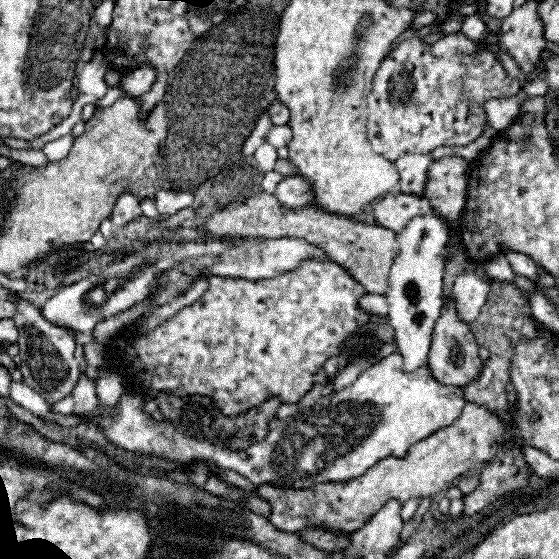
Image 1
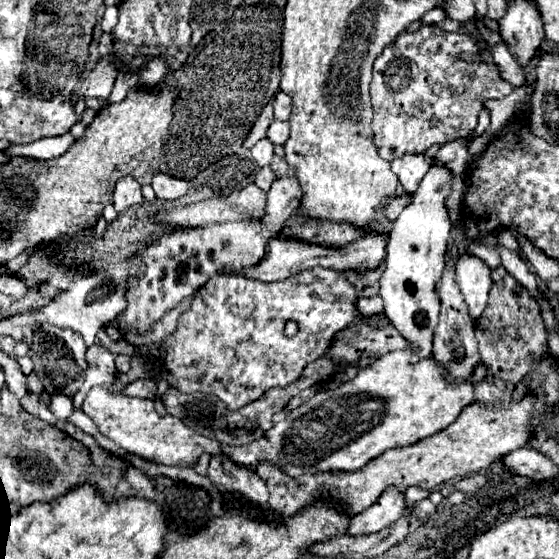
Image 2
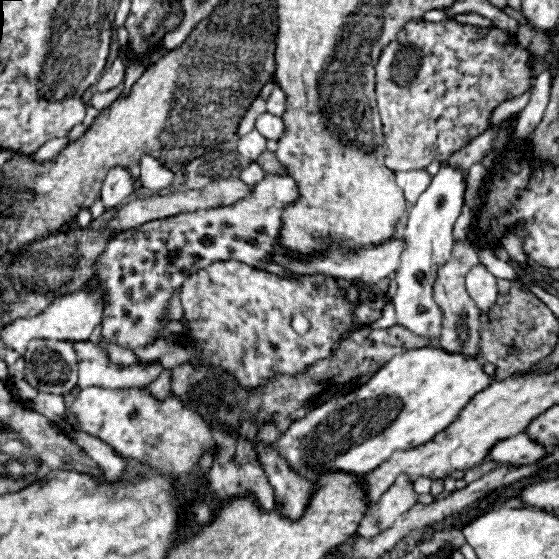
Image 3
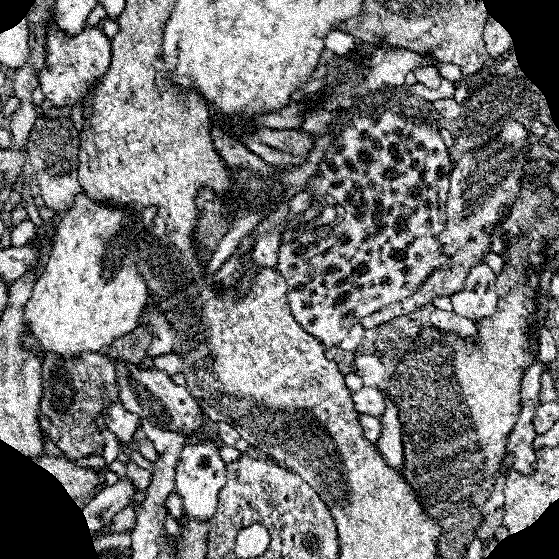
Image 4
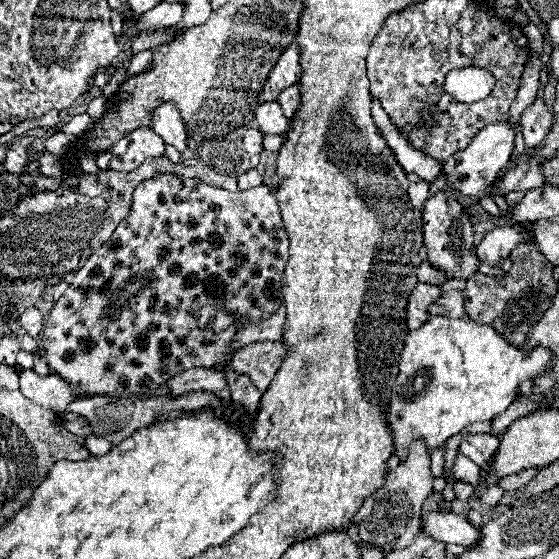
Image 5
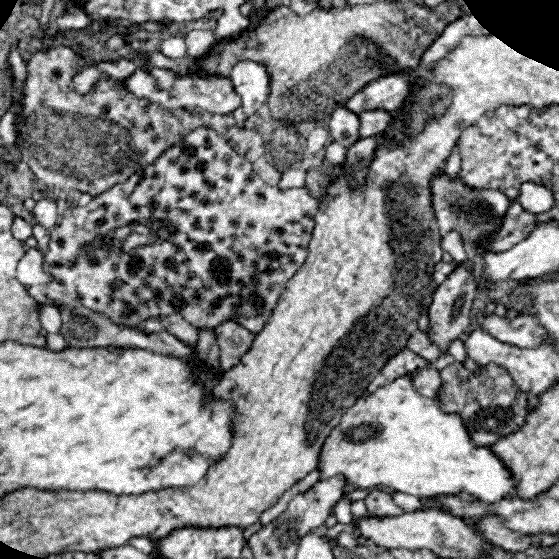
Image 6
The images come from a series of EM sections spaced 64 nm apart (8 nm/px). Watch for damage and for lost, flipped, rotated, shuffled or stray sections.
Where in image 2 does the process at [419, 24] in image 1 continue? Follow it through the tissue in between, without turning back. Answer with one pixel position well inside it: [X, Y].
[431, 18]

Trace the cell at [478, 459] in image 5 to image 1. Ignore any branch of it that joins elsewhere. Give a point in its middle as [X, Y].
[540, 463]

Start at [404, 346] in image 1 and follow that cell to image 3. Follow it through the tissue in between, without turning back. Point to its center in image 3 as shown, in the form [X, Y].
[428, 238]

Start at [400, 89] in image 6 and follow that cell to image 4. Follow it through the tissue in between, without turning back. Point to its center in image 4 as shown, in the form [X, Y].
[389, 444]

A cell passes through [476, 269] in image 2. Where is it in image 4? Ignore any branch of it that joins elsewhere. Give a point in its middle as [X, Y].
[122, 423]

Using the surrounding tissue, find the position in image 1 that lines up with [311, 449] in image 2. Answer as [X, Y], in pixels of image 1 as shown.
[315, 456]

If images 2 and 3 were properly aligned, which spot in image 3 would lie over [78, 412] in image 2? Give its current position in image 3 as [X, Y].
[65, 410]

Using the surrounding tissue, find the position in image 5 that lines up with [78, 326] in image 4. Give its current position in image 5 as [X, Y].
[466, 358]

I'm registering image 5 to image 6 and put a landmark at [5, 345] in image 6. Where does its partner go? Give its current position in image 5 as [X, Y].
[56, 468]

